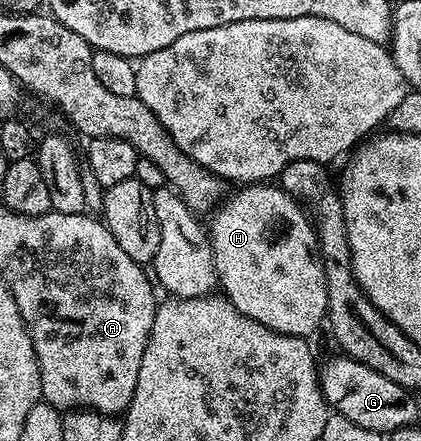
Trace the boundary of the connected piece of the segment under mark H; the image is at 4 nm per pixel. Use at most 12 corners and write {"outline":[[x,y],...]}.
{"outline":[[280,185],[208,219],[218,287],[244,317],[310,337],[328,309],[318,233]]}

